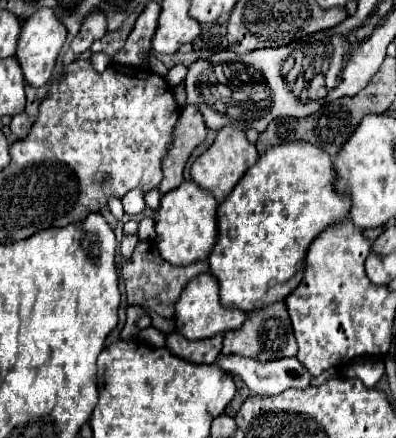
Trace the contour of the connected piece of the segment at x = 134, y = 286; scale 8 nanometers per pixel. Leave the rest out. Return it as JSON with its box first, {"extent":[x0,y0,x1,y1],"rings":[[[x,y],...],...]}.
{"extent":[120,241,208,319],"rings":[[[138,241],[132,257],[128,261],[120,259],[120,267],[122,267],[120,277],[122,277],[124,287],[126,287],[128,305],[144,307],[144,309],[150,309],[152,313],[158,313],[160,317],[172,319],[174,317],[174,305],[176,305],[184,285],[194,275],[206,273],[208,271],[208,261],[198,261],[198,263],[192,263],[192,265],[186,265],[186,267],[174,267],[160,257],[154,241]]]}

